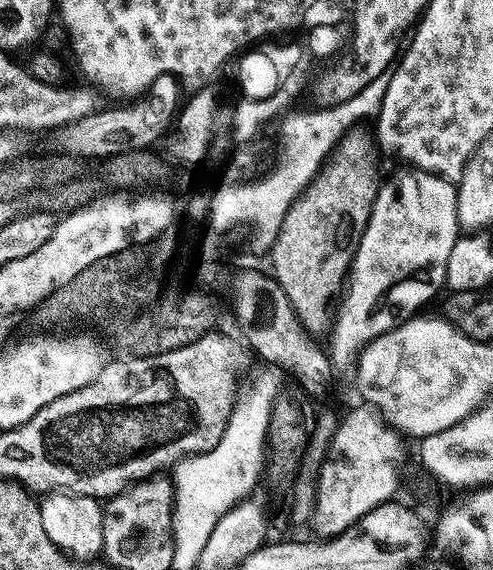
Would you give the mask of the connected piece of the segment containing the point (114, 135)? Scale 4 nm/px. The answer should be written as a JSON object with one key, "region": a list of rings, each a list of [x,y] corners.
{"region":[[[170,74],[156,76],[156,80],[152,80],[149,88],[131,101],[134,102],[131,106],[111,105],[98,114],[85,116],[82,120],[63,126],[56,134],[57,149],[63,154],[71,154],[83,160],[90,158],[109,160],[115,155],[127,155],[135,148],[150,148],[148,146],[154,141],[155,145],[174,122],[184,98],[182,93],[184,90],[177,78]]]}

